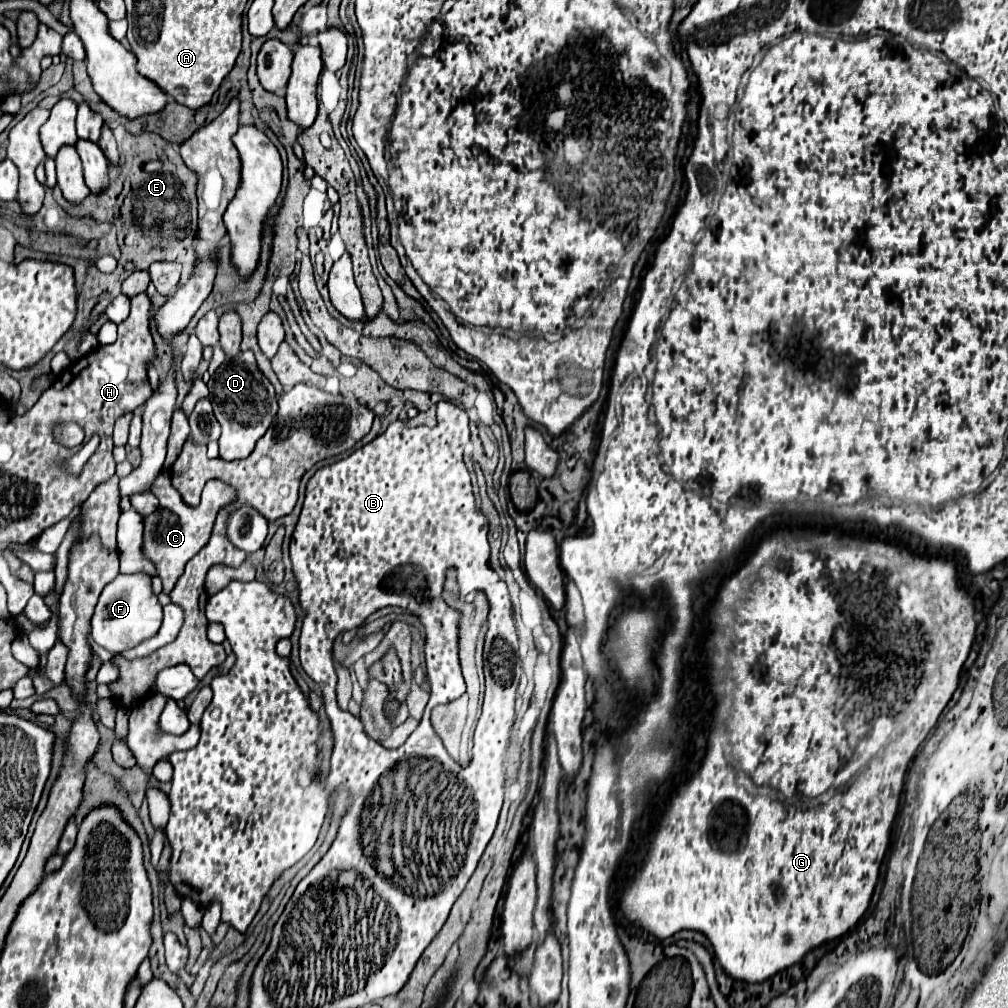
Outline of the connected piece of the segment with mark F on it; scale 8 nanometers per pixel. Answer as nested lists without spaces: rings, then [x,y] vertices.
[[[118,574],[100,594],[92,616],[92,640],[118,654],[148,640],[162,622],[162,606],[152,592],[152,578],[146,574]]]

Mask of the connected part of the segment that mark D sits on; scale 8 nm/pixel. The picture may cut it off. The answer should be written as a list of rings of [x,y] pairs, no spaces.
[[[246,350],[234,358],[226,358],[226,362],[210,378],[208,388],[210,388],[210,402],[214,408],[214,416],[222,426],[222,436],[218,440],[220,458],[222,460],[242,460],[242,458],[250,456],[258,438],[264,436],[264,432],[268,430],[268,426],[272,424],[272,420],[278,412],[274,386],[258,370],[254,352]]]

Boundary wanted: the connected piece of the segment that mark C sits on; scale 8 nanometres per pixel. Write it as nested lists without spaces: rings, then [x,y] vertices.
[[[162,472],[154,480],[150,492],[156,494],[156,498],[160,500],[160,506],[158,506],[156,512],[152,512],[150,516],[146,516],[144,554],[154,562],[156,570],[158,570],[158,576],[162,578],[162,584],[164,584],[164,594],[170,594],[172,588],[176,586],[178,578],[182,576],[186,562],[194,554],[198,554],[202,550],[202,546],[206,546],[206,542],[210,540],[210,534],[212,534],[212,528],[214,528],[218,512],[224,506],[228,506],[228,504],[232,504],[236,500],[236,490],[232,486],[224,484],[224,482],[210,480],[204,486],[200,504],[198,506],[188,506],[180,498],[178,490],[174,490],[170,486],[170,476],[166,472]]]

